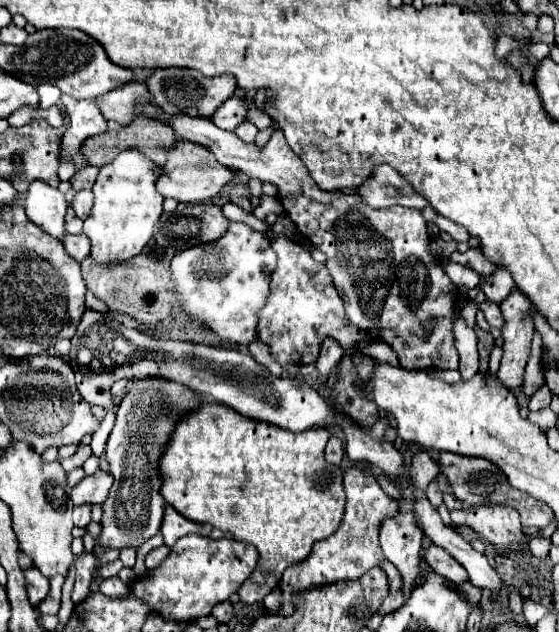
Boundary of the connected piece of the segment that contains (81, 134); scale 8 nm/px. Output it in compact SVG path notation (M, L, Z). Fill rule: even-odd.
M61 95L61 105L71 117L71 129L67 129L63 137L65 153L75 153L87 137L107 131L107 121L93 99L73 99L69 95Z

